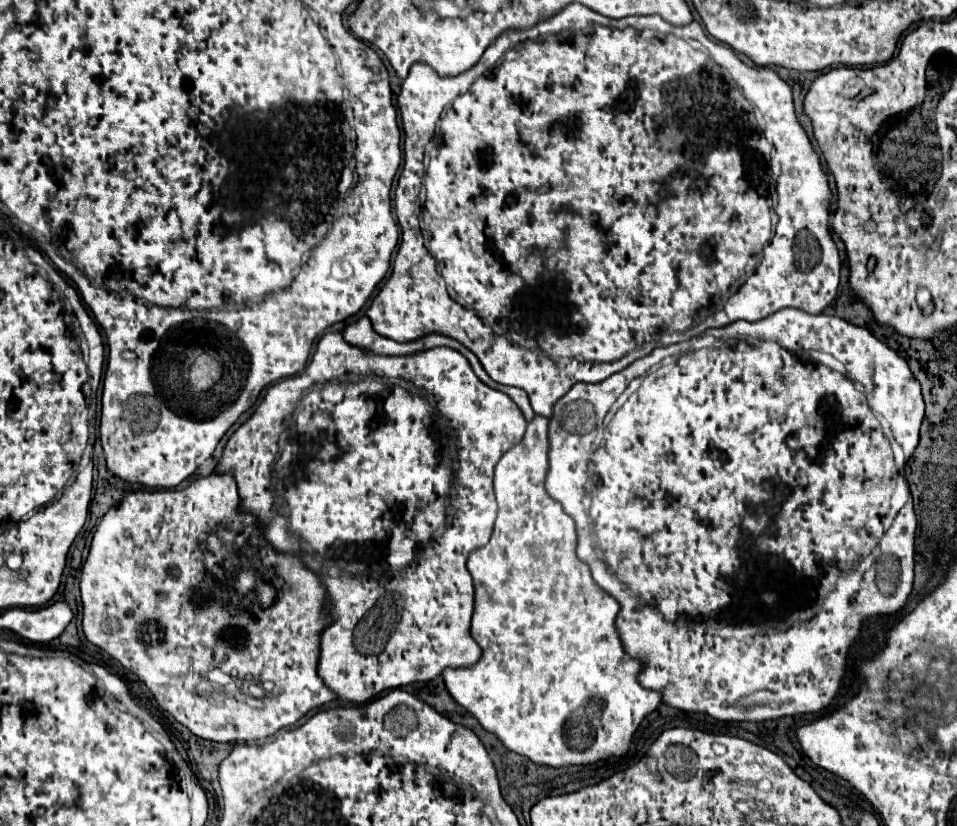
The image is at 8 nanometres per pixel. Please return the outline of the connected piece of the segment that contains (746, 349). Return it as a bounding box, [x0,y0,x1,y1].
[546,308,924,722]

